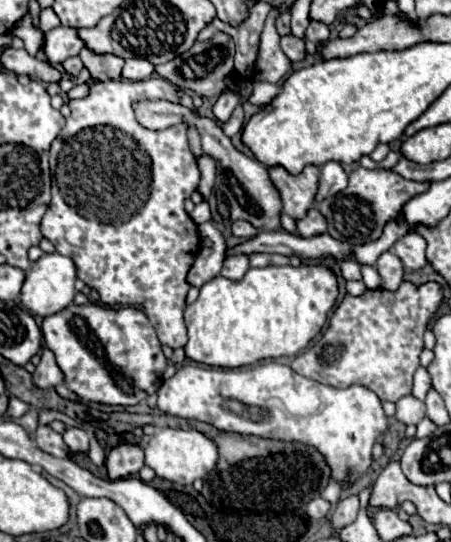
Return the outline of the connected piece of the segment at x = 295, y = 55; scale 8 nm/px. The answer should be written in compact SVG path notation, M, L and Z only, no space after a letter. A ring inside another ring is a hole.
M285 35L281 37L281 49L291 61L303 61L305 59L305 41L295 37L295 35Z

